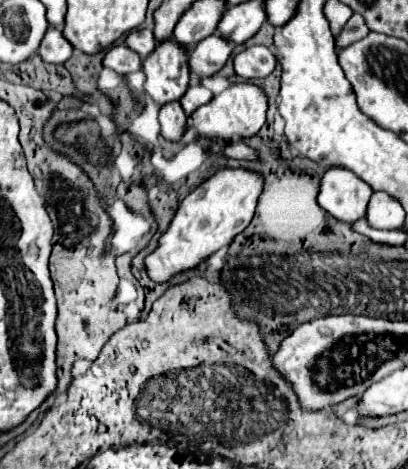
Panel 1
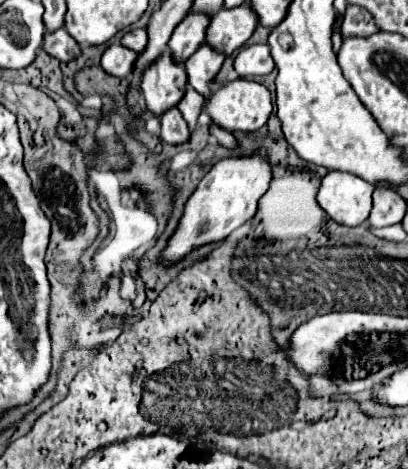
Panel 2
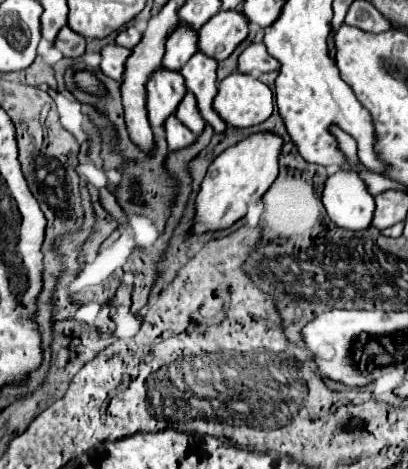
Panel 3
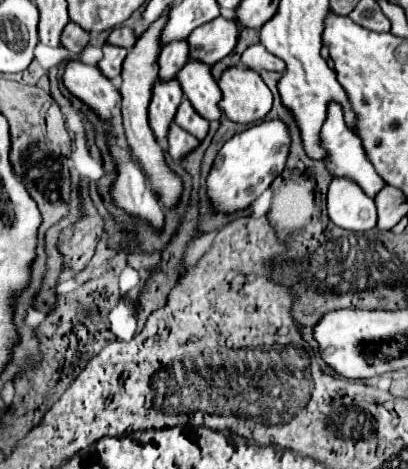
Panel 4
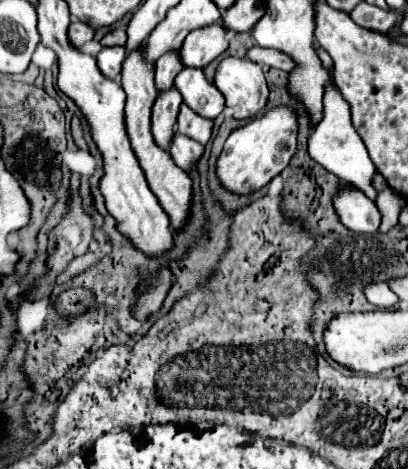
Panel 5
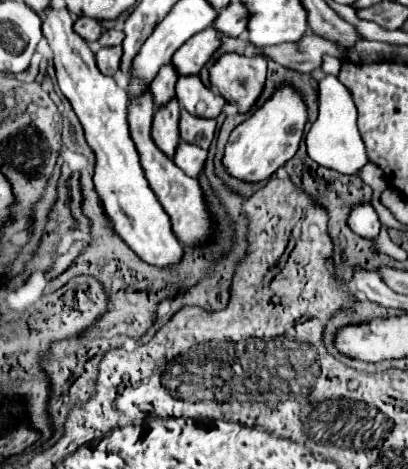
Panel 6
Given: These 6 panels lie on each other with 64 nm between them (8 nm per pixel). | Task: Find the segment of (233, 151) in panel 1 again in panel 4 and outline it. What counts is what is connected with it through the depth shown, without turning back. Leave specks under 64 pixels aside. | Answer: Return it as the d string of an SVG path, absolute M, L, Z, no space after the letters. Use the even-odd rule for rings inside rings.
M188 60L186 66L176 74L176 78L180 80L184 94L188 96L188 100L202 118L206 118L208 122L222 120L222 112L218 108L222 92L208 64L200 60Z

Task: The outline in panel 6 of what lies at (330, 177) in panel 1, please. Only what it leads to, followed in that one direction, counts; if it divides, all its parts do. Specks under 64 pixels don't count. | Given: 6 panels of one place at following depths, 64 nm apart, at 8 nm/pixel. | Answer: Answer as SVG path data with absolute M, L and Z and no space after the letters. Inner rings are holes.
M364 202L364 204L354 204L350 208L350 216L348 216L348 226L352 228L352 232L356 232L362 238L376 238L380 232L380 220L376 210L372 208L372 204Z

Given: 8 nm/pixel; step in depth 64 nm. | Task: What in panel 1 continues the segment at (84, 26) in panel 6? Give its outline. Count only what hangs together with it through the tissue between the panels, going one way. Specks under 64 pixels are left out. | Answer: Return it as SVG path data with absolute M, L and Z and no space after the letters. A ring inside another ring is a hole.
M48 28L44 40L38 48L40 58L48 64L64 64L72 56L72 52L74 52L72 44L68 44L68 40L62 36L62 32L58 32L54 28Z

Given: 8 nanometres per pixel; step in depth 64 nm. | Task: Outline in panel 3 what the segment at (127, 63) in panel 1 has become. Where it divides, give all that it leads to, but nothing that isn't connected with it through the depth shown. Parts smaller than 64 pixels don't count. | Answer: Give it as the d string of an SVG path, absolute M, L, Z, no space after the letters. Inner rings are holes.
M108 44L106 48L102 48L102 62L100 62L100 70L114 80L122 80L124 74L124 64L128 60L128 56L132 54L132 50L122 48L118 44Z

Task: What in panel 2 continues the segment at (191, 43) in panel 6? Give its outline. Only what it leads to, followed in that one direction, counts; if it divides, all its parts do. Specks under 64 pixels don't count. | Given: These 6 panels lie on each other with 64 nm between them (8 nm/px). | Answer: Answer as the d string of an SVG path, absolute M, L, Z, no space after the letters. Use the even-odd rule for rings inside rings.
M244 2L236 8L222 8L208 26L206 42L224 54L232 54L240 48L256 30L258 16L254 16L250 2Z

